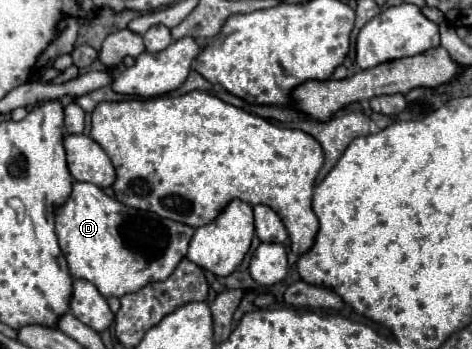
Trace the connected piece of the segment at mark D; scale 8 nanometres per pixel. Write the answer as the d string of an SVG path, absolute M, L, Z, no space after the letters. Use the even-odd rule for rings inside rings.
M75 182L69 200L57 208L55 214L55 234L67 258L71 276L77 280L87 280L95 284L103 296L115 298L137 292L151 282L167 280L175 266L185 258L193 232L195 228L187 224L127 208L95 184L87 182ZM145 250L165 252L155 258L147 258L149 254Z

